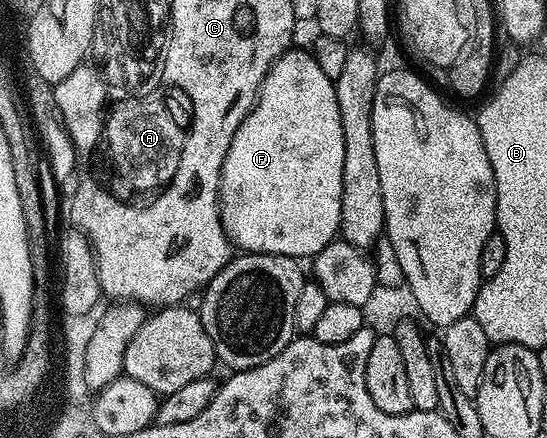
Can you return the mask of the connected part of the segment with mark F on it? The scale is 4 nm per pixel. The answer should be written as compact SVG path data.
M298 46L278 56L275 65L264 78L259 87L259 97L251 112L237 126L237 134L233 134L233 142L229 142L229 154L225 154L223 163L223 178L219 189L219 203L223 218L223 228L227 231L227 239L236 249L244 253L268 252L278 256L293 256L296 258L313 258L331 240L336 239L341 222L341 174L345 170L345 138L341 135L341 110L337 110L337 94L335 82L326 76L317 66L314 55L310 51L302 52Z

